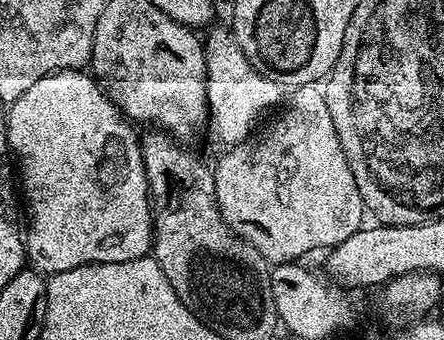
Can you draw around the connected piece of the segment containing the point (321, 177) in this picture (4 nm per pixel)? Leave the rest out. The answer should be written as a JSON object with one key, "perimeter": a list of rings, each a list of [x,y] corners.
{"perimeter":[[[316,83],[298,85],[292,92],[278,113],[280,116],[263,133],[228,147],[219,165],[213,168],[221,218],[271,266],[300,261],[301,256],[321,247],[330,250],[359,232],[365,222],[363,199],[337,138],[326,93]]]}

